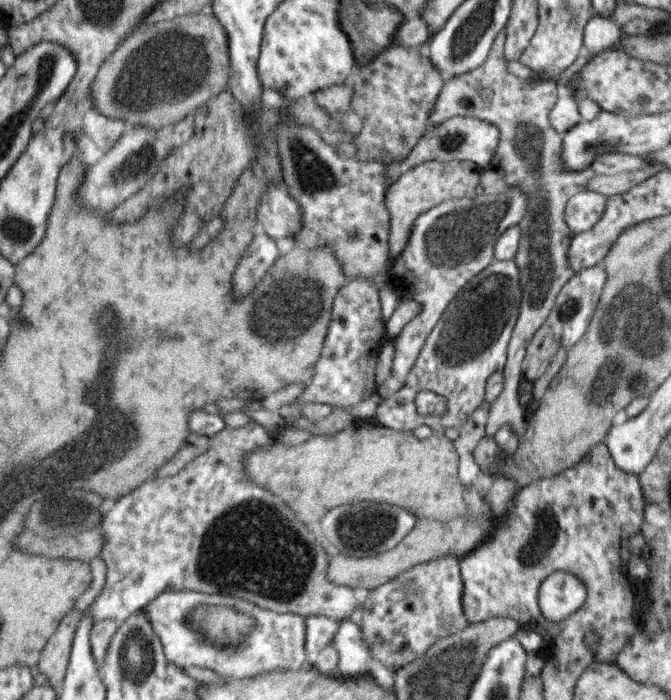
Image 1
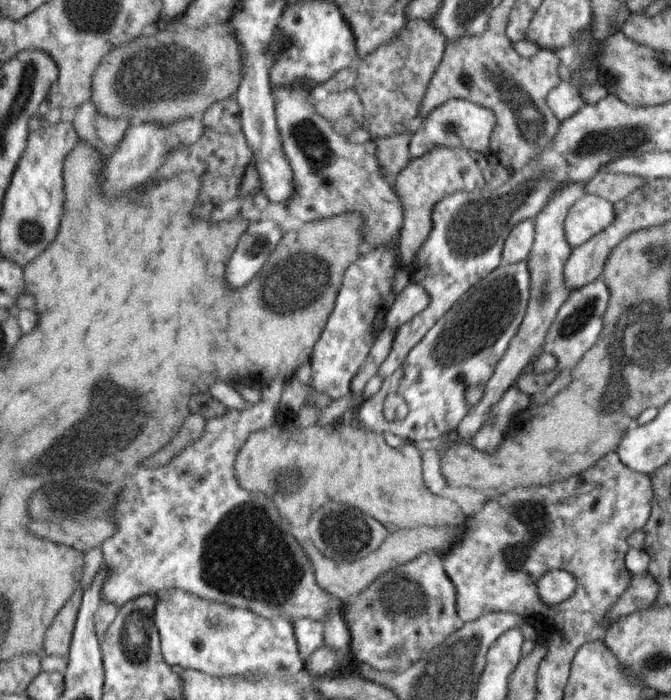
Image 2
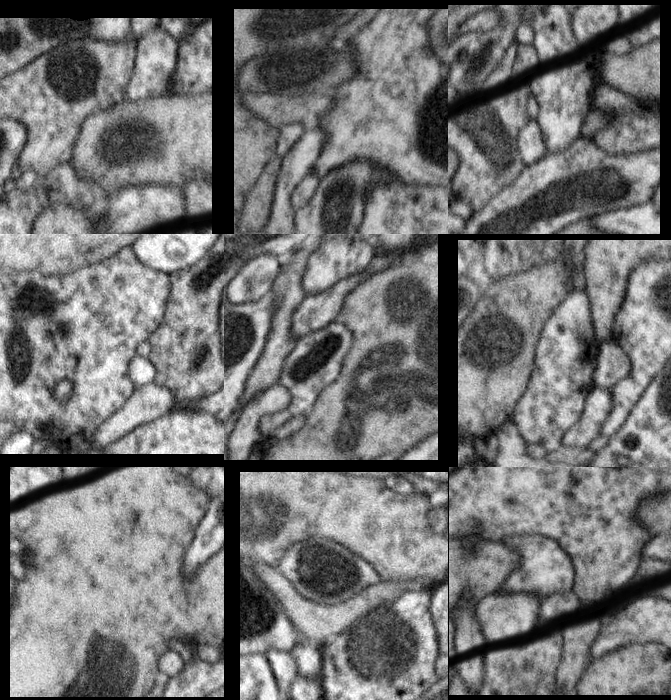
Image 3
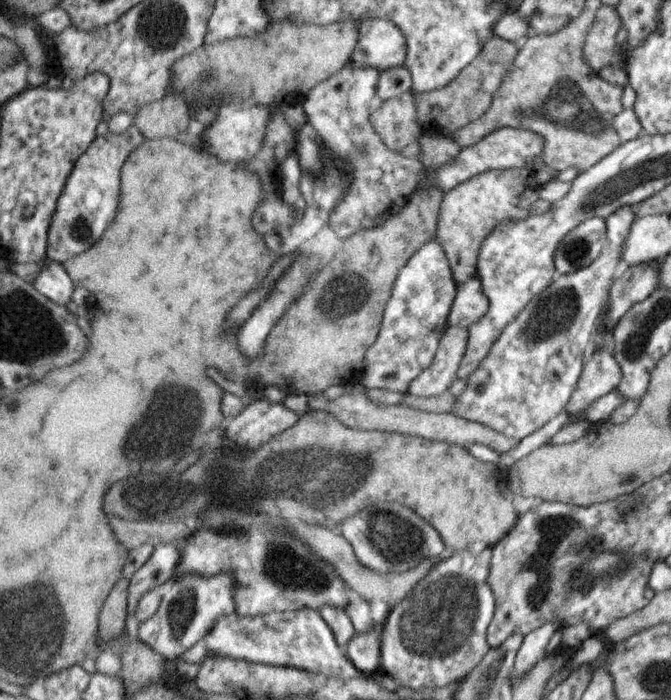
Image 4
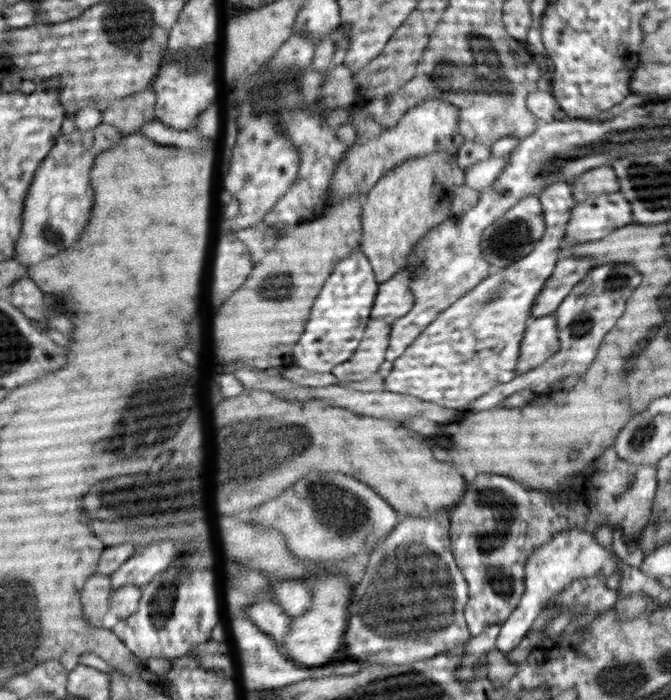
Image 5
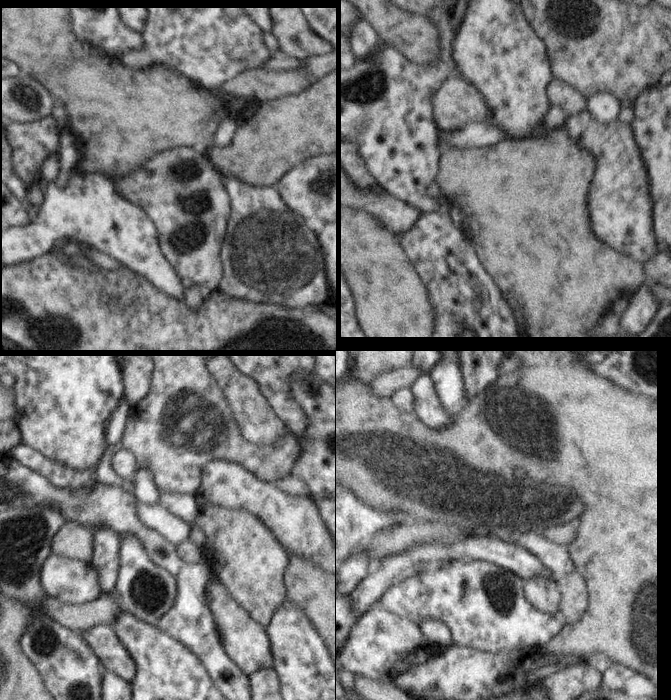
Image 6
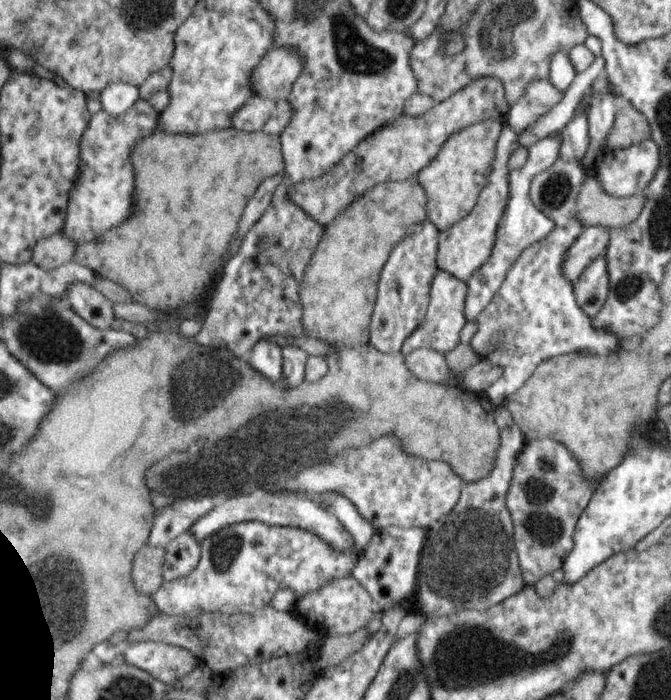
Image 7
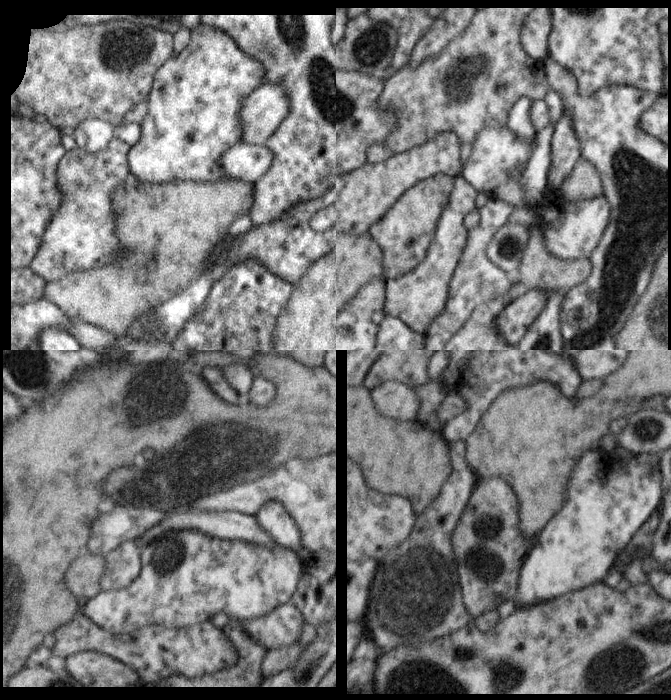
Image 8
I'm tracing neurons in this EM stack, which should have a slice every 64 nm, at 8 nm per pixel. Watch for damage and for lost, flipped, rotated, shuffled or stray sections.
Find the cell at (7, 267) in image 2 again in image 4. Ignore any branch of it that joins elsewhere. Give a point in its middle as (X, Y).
(54, 281)

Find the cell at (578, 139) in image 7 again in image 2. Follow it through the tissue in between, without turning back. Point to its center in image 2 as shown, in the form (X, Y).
(516, 248)

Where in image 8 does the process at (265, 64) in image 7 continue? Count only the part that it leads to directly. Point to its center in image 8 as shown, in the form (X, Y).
(266, 108)

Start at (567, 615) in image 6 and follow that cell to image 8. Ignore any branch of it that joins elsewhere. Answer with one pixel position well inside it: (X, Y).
(85, 578)

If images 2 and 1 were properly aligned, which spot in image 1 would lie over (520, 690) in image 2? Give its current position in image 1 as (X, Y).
(525, 698)

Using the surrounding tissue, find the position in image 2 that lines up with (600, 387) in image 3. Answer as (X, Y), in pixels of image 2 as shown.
(395, 322)

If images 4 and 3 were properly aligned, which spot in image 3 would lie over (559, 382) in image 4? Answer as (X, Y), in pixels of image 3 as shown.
(226, 402)

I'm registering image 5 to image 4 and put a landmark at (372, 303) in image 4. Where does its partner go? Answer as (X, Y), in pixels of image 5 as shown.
(301, 298)

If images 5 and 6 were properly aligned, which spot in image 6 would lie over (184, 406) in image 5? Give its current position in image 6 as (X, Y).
(504, 422)

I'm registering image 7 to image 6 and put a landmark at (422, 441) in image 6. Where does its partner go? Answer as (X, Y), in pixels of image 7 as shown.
(295, 407)

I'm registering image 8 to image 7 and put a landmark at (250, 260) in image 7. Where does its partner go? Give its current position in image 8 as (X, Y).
(214, 305)

